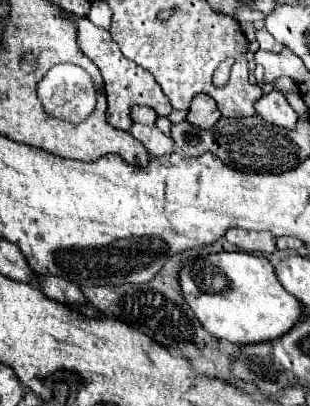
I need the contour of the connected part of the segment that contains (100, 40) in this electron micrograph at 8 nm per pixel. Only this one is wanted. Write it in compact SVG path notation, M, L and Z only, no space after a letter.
M86 17L78 19L78 45L82 49L82 53L96 63L96 67L100 69L102 77L104 77L104 89L106 89L106 97L108 97L108 111L106 111L106 121L122 131L130 131L130 127L134 125L132 121L132 107L136 105L144 105L154 109L158 115L168 117L172 113L172 107L168 103L168 97L162 95L160 85L154 83L152 75L148 71L144 71L140 65L124 59L124 55L120 53L118 45L112 41L110 33L106 29L100 29L96 25L92 25Z

